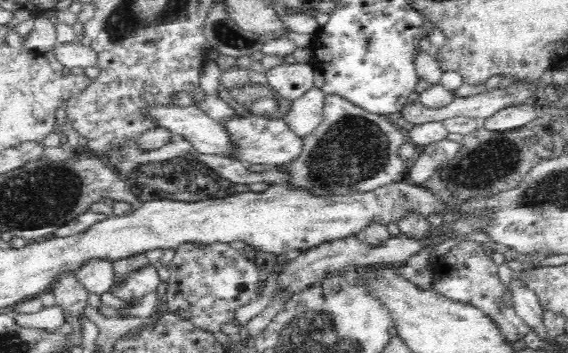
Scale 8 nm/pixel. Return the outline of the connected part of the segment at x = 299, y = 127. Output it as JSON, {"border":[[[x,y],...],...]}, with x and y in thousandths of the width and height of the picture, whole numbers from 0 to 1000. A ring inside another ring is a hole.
{"border":[[[553,241],[514,289],[509,314],[498,323],[496,334],[523,385],[535,391],[563,354],[574,269],[570,252]]]}

